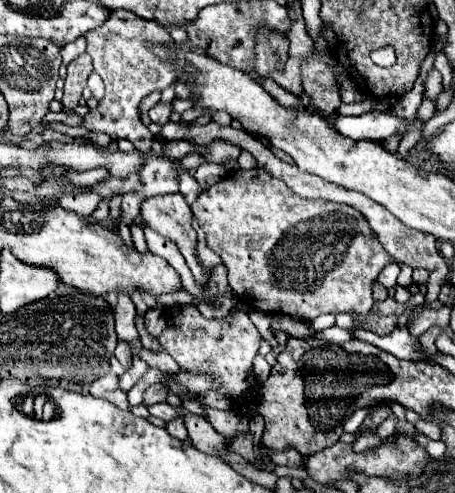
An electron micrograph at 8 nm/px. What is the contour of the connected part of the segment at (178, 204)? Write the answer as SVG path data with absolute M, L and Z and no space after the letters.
M175 193L175 195L145 199L141 203L141 215L147 227L177 243L189 269L195 275L195 281L205 283L209 279L209 271L203 271L197 261L197 255L195 255L197 235L195 235L195 229L191 227L191 209L185 203L183 195Z

